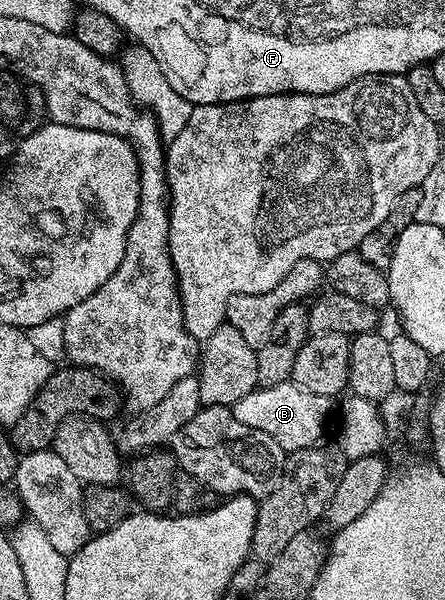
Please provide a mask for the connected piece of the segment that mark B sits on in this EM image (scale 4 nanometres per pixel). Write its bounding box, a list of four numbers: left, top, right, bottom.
[232,381,332,453]

